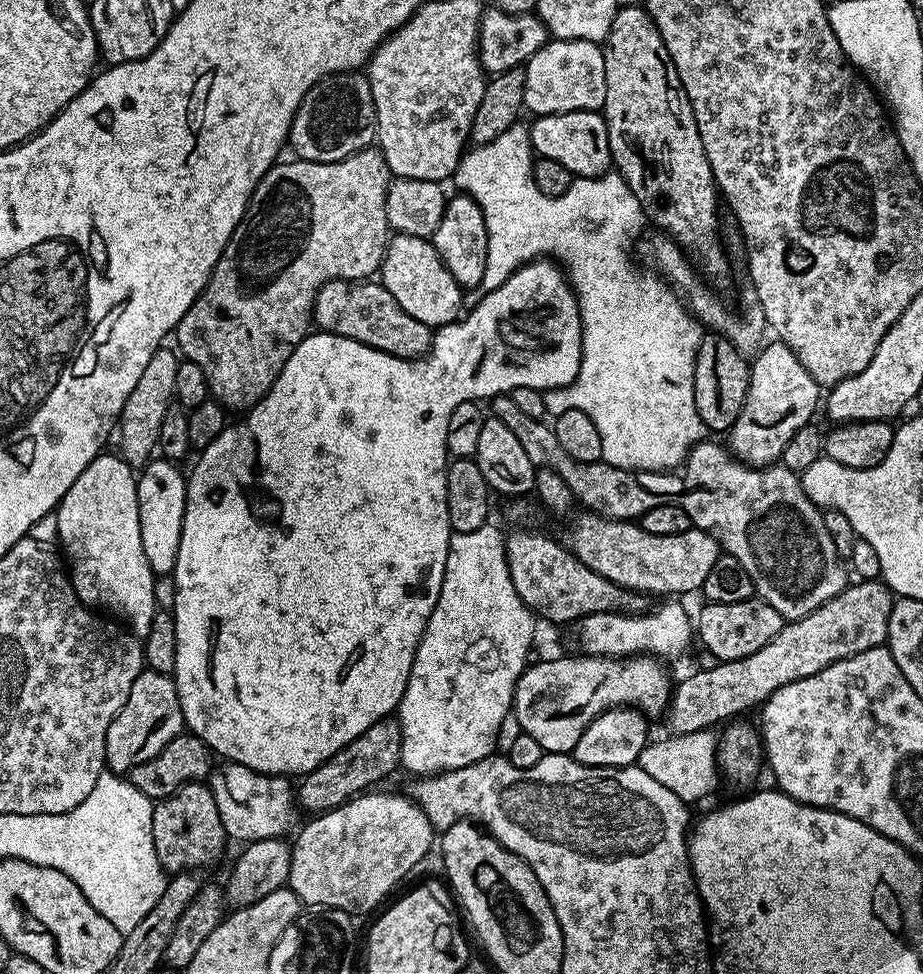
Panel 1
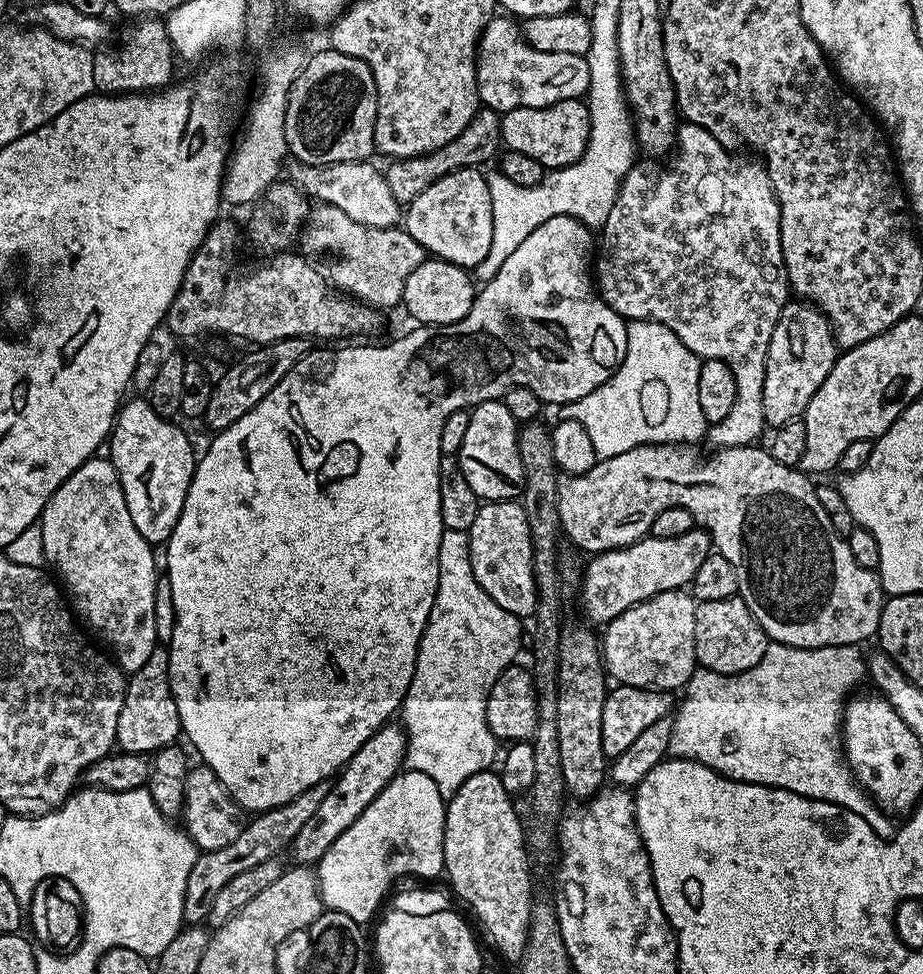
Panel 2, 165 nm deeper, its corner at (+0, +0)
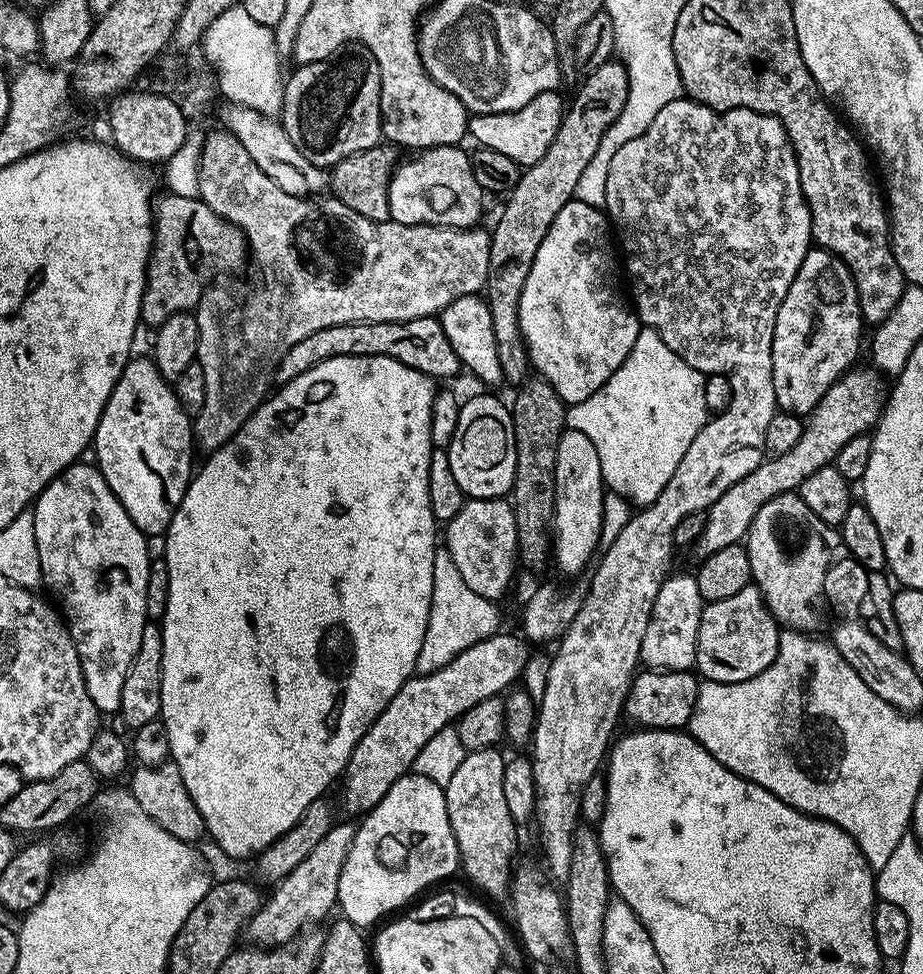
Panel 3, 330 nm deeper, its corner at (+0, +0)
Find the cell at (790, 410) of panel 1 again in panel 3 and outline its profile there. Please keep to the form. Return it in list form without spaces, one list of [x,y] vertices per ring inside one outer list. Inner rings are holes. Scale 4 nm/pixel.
[[[809,248],[774,322],[772,373],[777,409],[801,418],[811,414],[826,390],[857,363],[860,328],[860,295],[852,271],[825,248]]]

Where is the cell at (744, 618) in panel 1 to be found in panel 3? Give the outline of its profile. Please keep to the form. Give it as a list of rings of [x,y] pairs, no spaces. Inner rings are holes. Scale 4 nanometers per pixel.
[[[747,584],[731,598],[705,604],[696,639],[695,671],[704,680],[727,684],[740,684],[743,680],[754,678],[774,662],[781,631],[781,625],[776,623],[771,610],[766,606],[764,595],[755,584]]]

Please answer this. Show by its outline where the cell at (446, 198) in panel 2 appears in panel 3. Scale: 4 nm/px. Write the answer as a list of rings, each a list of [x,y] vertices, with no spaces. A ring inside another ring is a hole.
[[[460,146],[423,149],[413,160],[399,165],[388,183],[388,215],[398,224],[429,224],[447,228],[475,228],[481,223],[486,193],[474,179],[471,155]]]

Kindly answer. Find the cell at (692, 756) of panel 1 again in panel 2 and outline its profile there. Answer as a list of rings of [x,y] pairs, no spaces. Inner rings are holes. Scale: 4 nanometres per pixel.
[[[772,642],[754,667],[736,676],[697,667],[686,685],[688,697],[681,704],[679,701],[675,709],[667,755],[677,760],[697,760],[702,766],[710,766],[731,780],[761,784],[767,788],[785,788],[811,800],[837,804],[866,818],[874,834],[891,837],[894,824],[861,788],[844,758],[844,706],[850,693],[856,690],[851,688],[858,687],[860,679],[866,676],[866,656],[860,651],[855,644],[843,644],[837,648],[795,648]]]

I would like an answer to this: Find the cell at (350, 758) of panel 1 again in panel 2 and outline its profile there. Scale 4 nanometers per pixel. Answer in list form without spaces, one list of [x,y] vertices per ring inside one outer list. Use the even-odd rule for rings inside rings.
[[[319,784],[298,794],[298,798],[282,806],[253,815],[241,827],[238,838],[234,838],[234,842],[221,846],[219,850],[200,852],[194,866],[190,866],[190,878],[186,878],[183,923],[188,926],[203,925],[207,921],[208,911],[214,898],[218,898],[218,890],[222,890],[222,886],[226,886],[230,878],[251,870],[254,866],[258,866],[258,862],[266,862],[279,857],[281,855],[279,852],[291,845],[296,839],[298,830],[302,830],[302,825],[314,815],[314,810],[318,810],[318,806],[324,800],[325,791],[325,785]]]

